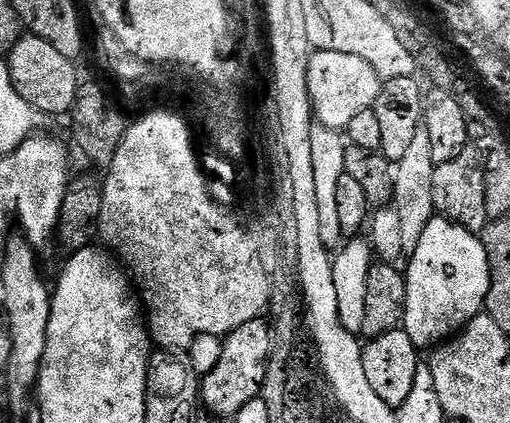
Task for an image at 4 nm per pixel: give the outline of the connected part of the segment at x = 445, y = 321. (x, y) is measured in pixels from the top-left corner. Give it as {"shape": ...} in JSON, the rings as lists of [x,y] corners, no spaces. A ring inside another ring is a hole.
{"shape":[[[435,216],[424,229],[420,242],[409,255],[410,267],[405,267],[406,311],[402,314],[401,329],[408,332],[412,344],[419,348],[434,348],[443,340],[458,333],[478,314],[483,313],[484,303],[490,291],[490,265],[481,237],[475,231],[466,230],[456,222]]]}

